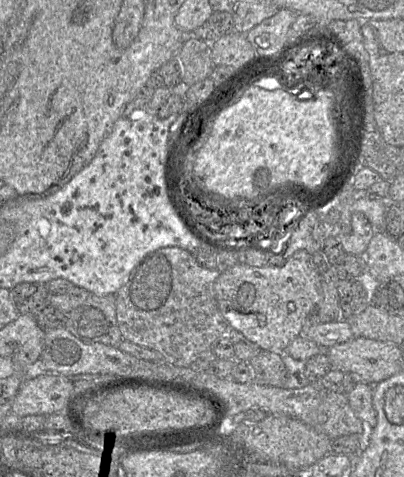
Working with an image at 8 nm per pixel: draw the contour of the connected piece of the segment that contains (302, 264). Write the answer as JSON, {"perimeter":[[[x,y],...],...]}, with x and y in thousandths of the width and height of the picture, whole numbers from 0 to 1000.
{"perimeter":[[[757,526],[730,528],[698,558],[631,560],[589,549],[545,572],[530,593],[530,610],[542,652],[569,692],[592,694],[649,736],[668,738],[705,738],[708,727],[750,700],[762,662],[797,625],[795,577]]]}

